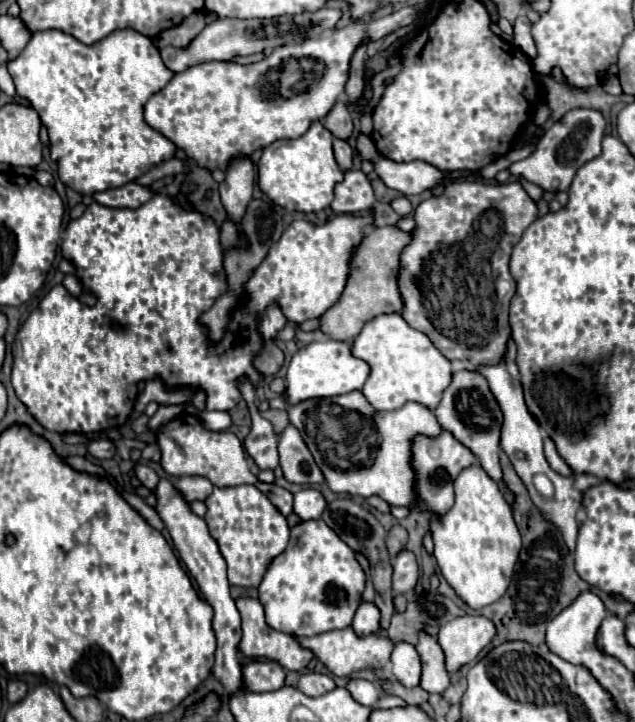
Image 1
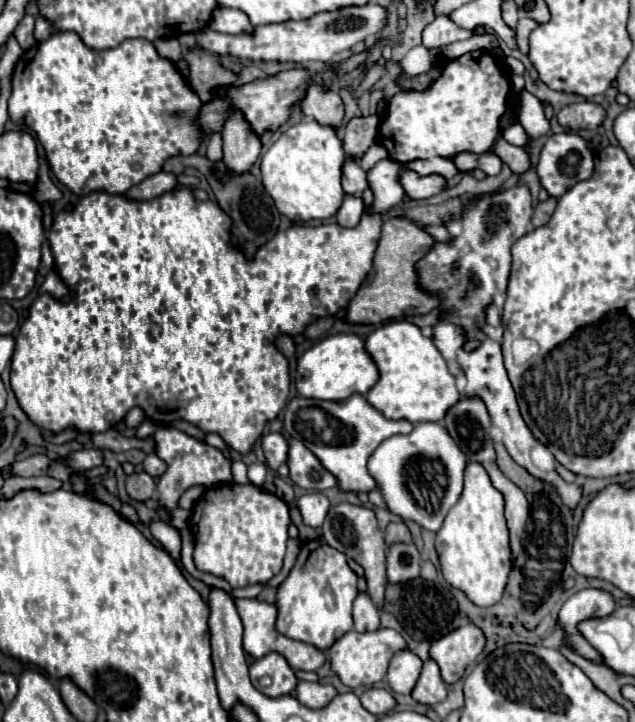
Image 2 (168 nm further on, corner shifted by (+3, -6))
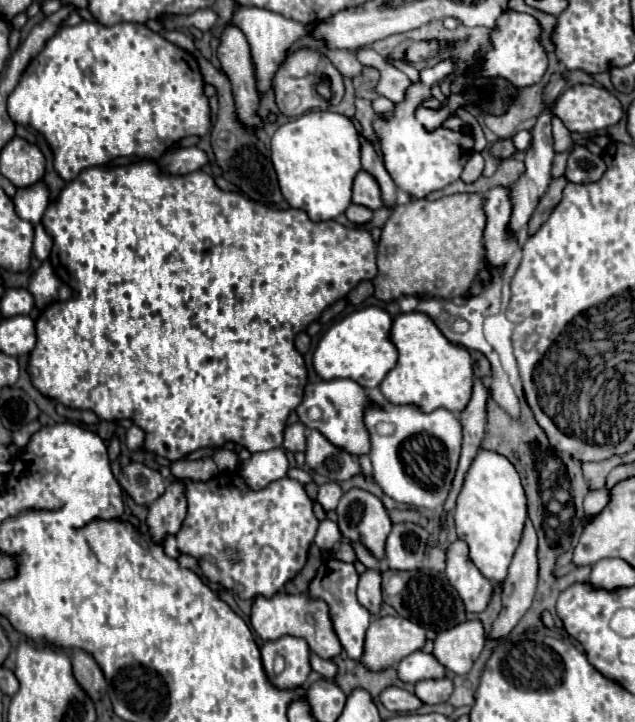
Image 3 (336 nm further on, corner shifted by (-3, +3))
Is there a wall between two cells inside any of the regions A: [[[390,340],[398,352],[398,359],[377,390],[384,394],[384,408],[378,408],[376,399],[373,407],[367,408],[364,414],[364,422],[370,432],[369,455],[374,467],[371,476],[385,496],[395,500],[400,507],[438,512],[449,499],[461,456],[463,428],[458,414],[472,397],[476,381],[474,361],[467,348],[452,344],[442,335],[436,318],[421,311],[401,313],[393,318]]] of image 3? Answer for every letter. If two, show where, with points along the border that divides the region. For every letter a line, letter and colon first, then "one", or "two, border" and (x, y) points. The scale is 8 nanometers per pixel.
A: two, border (384, 402), (410, 404), (425, 412), (429, 412), (437, 407), (444, 407), (457, 414)

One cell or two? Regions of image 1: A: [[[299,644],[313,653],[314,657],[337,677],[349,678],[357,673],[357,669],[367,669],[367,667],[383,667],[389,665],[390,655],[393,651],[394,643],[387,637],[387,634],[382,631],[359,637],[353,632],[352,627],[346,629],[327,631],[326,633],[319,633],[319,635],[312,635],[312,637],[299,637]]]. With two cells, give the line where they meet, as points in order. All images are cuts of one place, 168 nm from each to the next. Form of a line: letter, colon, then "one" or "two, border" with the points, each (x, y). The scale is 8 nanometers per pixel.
A: one

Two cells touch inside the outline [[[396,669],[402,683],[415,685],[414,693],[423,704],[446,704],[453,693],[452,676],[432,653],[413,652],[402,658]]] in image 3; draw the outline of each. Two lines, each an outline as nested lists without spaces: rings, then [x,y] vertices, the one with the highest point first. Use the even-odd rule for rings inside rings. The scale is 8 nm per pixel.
[[[423,650],[402,658],[396,669],[398,679],[410,685],[416,685],[420,680],[442,678],[448,674],[432,653],[427,654]]]
[[[447,674],[442,678],[420,680],[415,685],[414,693],[423,704],[446,704],[454,690],[452,679],[452,676]]]

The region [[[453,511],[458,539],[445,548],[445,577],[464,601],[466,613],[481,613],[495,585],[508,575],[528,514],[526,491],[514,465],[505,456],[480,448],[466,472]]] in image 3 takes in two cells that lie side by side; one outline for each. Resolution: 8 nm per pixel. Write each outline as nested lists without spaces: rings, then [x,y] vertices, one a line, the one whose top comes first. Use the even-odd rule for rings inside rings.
[[[480,448],[470,469],[466,472],[453,511],[456,534],[459,540],[466,542],[471,562],[484,578],[493,581],[495,585],[502,583],[508,575],[509,566],[521,540],[528,514],[526,491],[514,465],[505,456]]]
[[[457,539],[445,549],[445,577],[454,585],[461,600],[464,601],[466,613],[481,613],[490,601],[495,584],[484,578],[471,562],[466,542]]]

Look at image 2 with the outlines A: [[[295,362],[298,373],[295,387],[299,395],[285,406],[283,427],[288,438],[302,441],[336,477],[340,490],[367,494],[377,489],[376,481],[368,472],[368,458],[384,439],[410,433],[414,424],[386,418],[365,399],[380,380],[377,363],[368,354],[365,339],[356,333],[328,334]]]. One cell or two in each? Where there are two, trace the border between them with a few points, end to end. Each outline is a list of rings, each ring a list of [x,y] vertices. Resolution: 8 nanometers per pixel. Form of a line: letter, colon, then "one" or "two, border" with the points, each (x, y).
A: two, border (298, 395), (328, 400), (342, 400), (354, 393), (364, 396)

